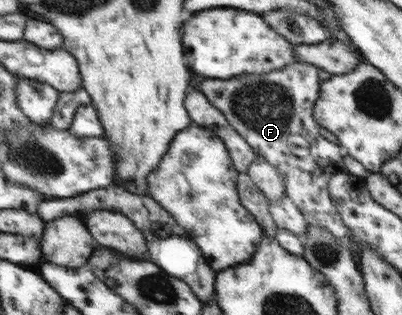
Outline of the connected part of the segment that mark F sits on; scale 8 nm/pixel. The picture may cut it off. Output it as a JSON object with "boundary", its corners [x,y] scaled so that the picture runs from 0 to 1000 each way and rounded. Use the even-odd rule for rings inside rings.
{"boundary":[[[744,190],[716,206],[714,216],[697,219],[689,229],[677,229],[672,235],[604,238],[557,254],[507,251],[507,257],[498,257],[498,270],[493,270],[493,286],[505,292],[507,308],[515,311],[515,317],[525,324],[537,346],[545,346],[547,359],[555,359],[560,381],[572,394],[572,403],[580,403],[582,416],[587,416],[597,435],[607,438],[607,448],[624,463],[637,492],[652,495],[672,524],[679,524],[689,537],[689,546],[701,562],[704,590],[709,594],[709,619],[716,632],[726,635],[726,644],[731,644],[731,651],[746,670],[749,683],[756,689],[756,698],[761,698],[769,714],[803,717],[803,727],[821,730],[823,743],[833,752],[833,765],[851,765],[863,778],[883,778],[873,759],[871,730],[853,711],[853,698],[846,692],[843,670],[836,663],[836,651],[828,644],[826,625],[821,622],[821,600],[816,597],[821,562],[826,562],[826,556],[833,549],[858,543],[853,527],[856,476],[828,444],[828,438],[818,435],[801,416],[801,406],[779,375],[781,324],[794,314],[794,292],[799,279],[801,263],[791,248],[791,216],[771,206],[771,200],[761,194]]]}

